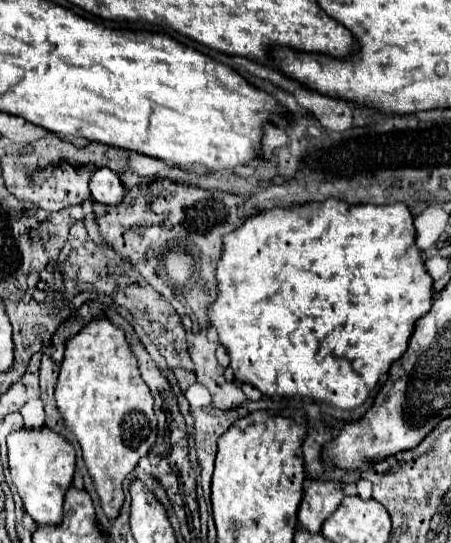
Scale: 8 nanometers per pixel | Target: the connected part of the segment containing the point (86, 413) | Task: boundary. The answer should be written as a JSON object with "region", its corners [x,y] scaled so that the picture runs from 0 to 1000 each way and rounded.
{"region":[[[217,578],[208,593],[195,593],[164,622],[146,626],[124,740],[146,785],[186,829],[186,851],[213,891],[226,939],[253,958],[275,928],[275,880],[346,814],[346,766],[341,733],[310,696],[306,659],[293,652],[275,608],[231,578]]]}

